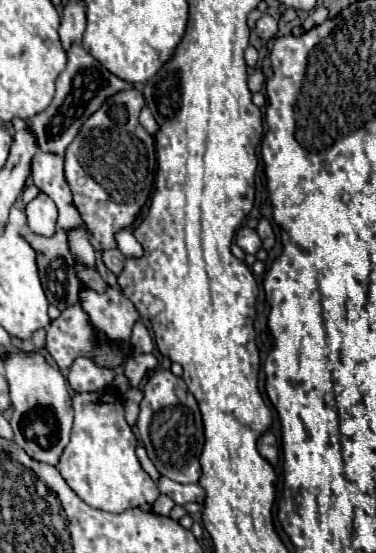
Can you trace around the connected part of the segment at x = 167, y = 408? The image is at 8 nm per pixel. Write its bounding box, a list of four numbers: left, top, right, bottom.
[137,369,203,483]

